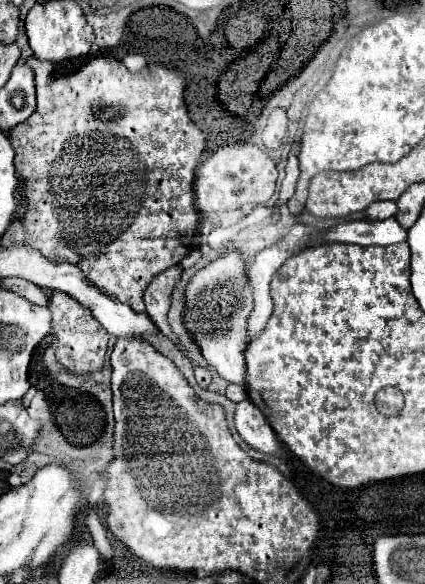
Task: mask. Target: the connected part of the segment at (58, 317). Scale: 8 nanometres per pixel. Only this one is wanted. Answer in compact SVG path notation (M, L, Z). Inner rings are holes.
M45 288L45 292L51 298L51 312L53 312L53 336L57 346L57 360L71 372L71 374L91 374L103 368L105 352L107 352L107 340L109 334L105 328L91 316L87 310L77 304L71 296L59 294L55 290Z

